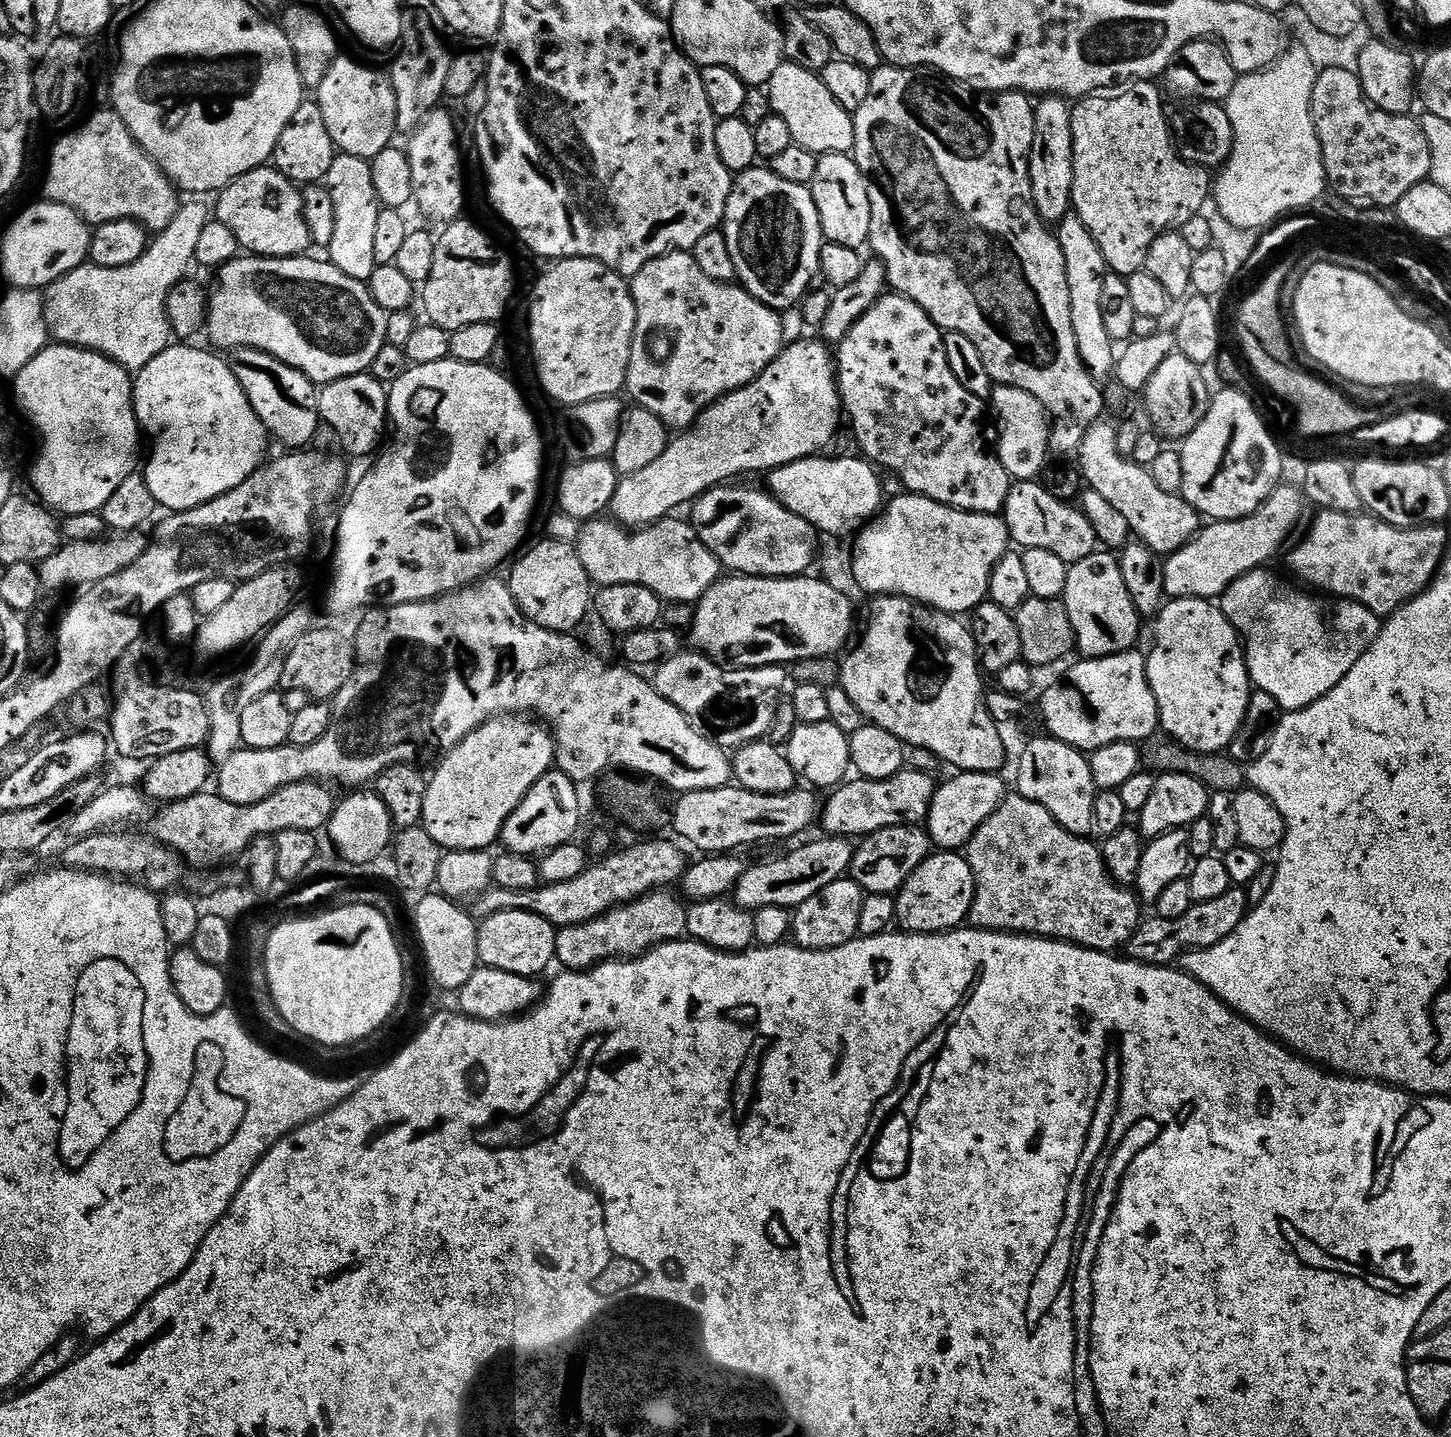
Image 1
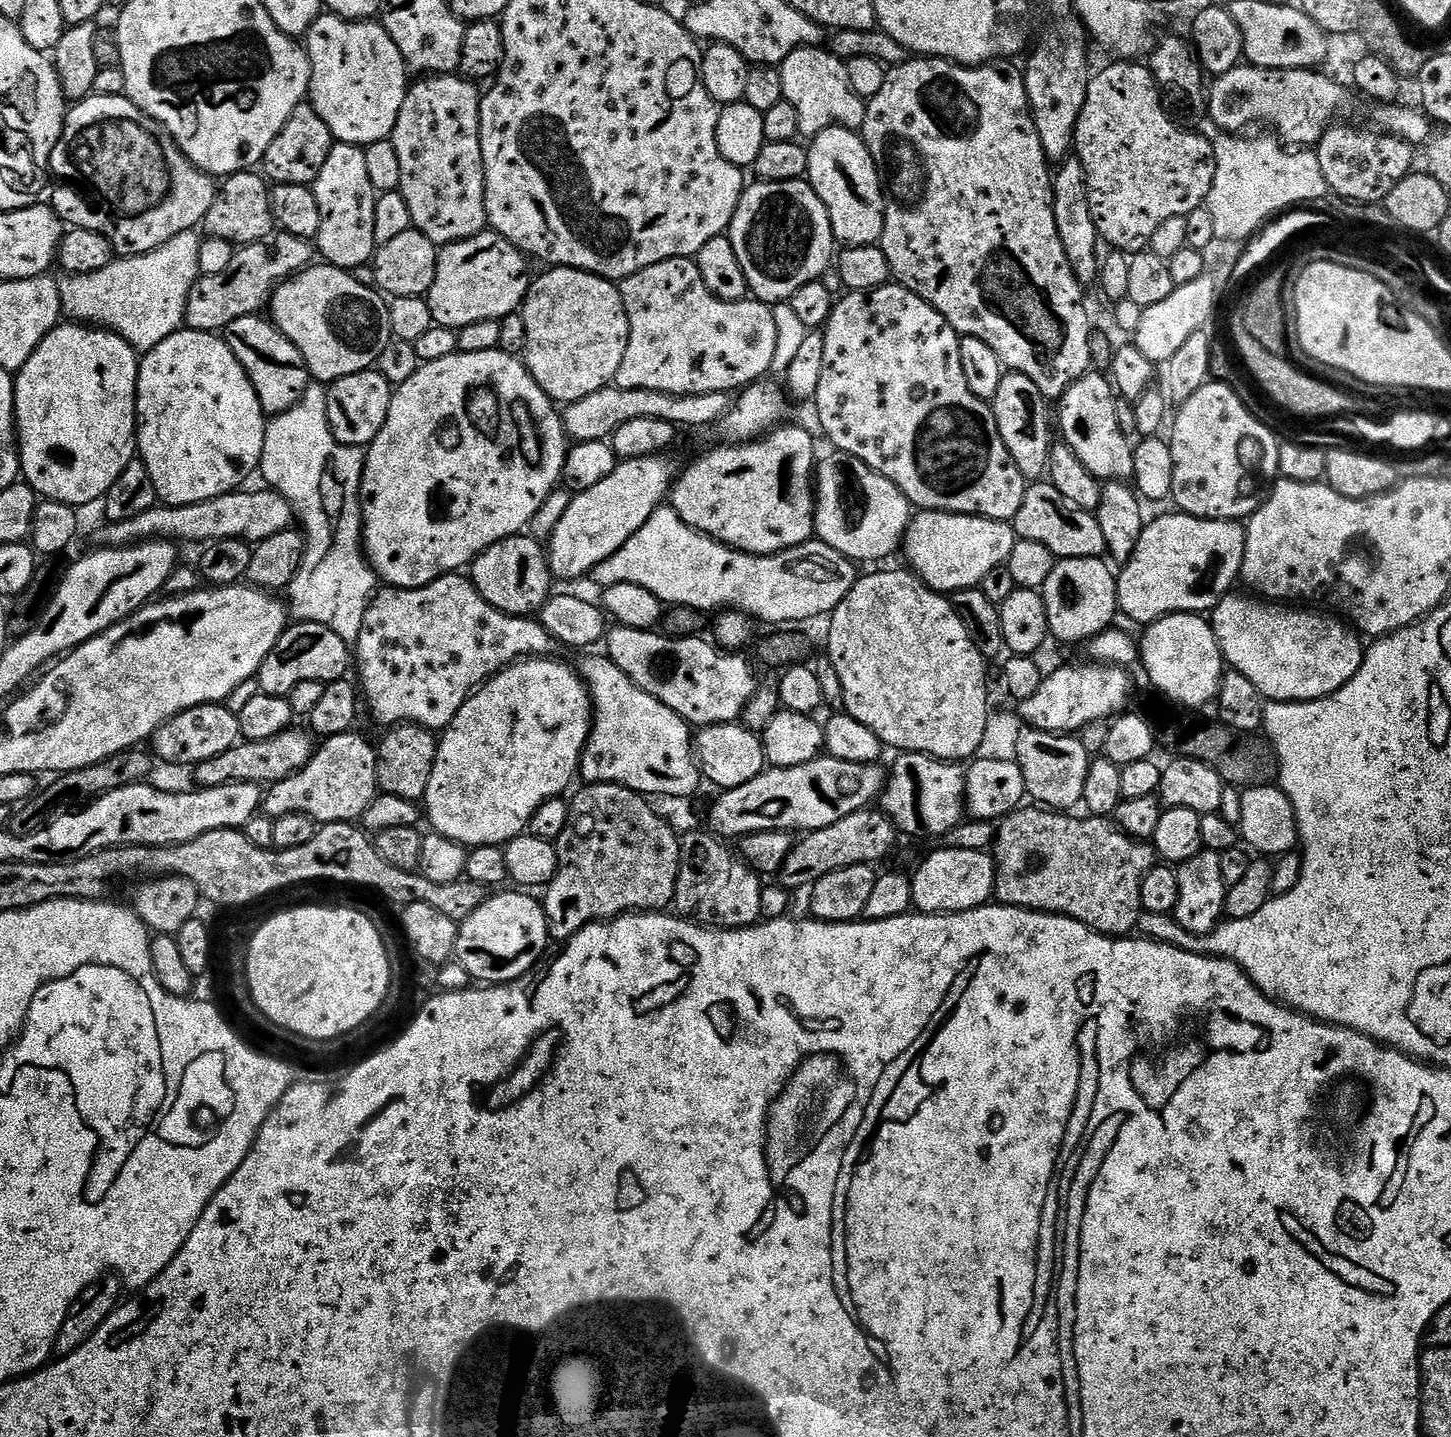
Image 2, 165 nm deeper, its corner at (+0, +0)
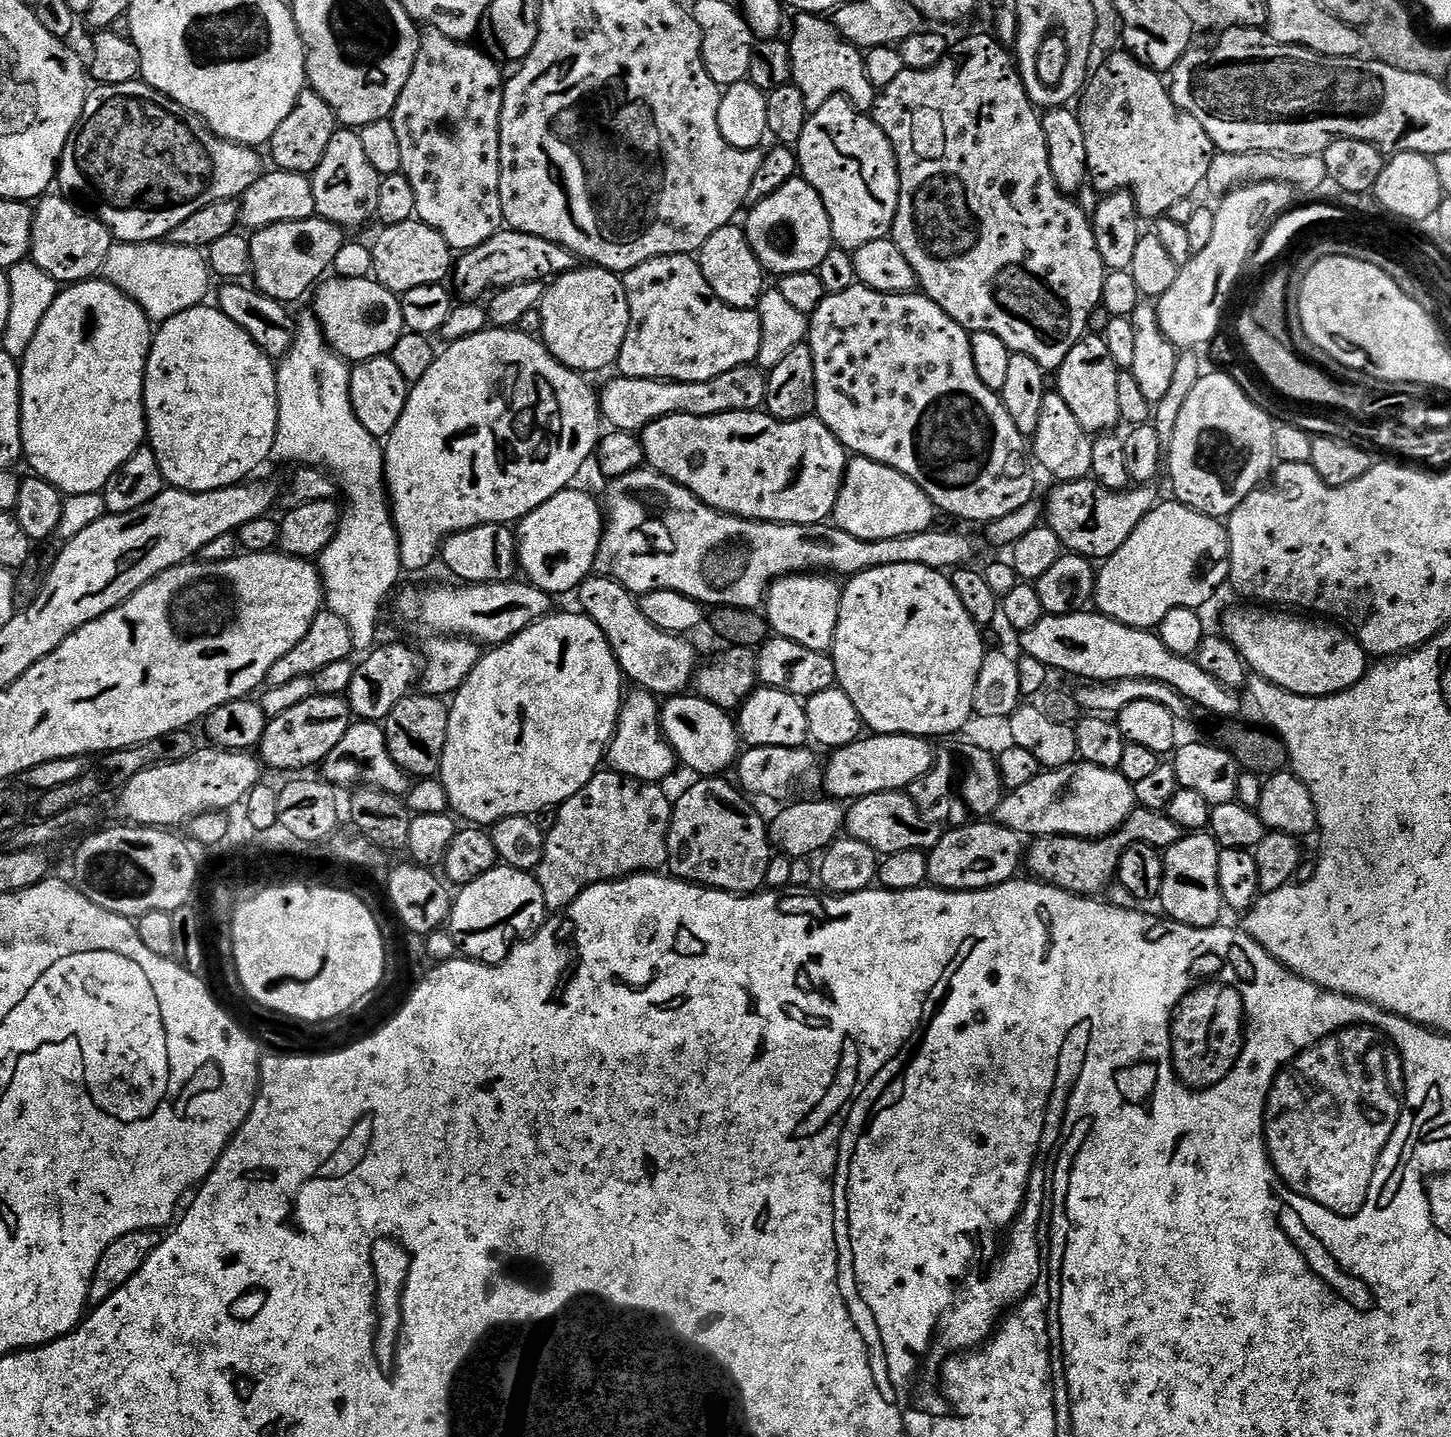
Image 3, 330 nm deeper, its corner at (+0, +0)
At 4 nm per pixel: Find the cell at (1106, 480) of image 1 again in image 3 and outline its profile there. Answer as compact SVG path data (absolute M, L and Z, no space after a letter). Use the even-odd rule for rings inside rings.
M1085 335L1066 354L1066 362L1055 373L1055 391L1070 406L1074 418L1078 418L1078 426L1082 426L1090 434L1099 434L1115 429L1121 423L1118 408L1118 378L1114 358L1110 358L1110 349L1106 347L1103 335Z

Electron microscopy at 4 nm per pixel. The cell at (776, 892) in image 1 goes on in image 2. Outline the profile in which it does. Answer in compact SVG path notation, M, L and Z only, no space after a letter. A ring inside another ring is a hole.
M869 806L842 818L842 822L834 822L834 826L801 835L778 873L779 883L789 890L807 889L834 870L859 864L879 865L879 860L886 859L895 850L898 829L887 812L875 812L874 809L875 807Z

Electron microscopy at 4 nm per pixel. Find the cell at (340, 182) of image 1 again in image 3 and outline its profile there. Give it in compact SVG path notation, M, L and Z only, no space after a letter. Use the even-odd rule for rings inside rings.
M338 130L334 138L330 138L330 146L318 170L310 179L314 190L316 215L343 221L349 229L358 228L375 217L378 210L378 186L380 175L374 166L370 166L370 158L366 158L366 149L362 147L362 138L356 130Z

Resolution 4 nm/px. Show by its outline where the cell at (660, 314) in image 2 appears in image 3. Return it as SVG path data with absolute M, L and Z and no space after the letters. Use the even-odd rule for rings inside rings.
M691 255L659 256L647 260L634 270L623 273L622 279L630 302L630 330L626 330L626 342L622 342L619 375L639 380L706 382L710 378L718 378L718 374L726 374L726 370L759 361L762 346L759 311L732 308L719 300L710 282L706 282L699 263Z

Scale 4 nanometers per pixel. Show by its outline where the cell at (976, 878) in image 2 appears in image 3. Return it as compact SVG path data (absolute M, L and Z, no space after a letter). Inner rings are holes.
M973 822L970 824L961 824L959 826L952 826L952 829L945 831L940 837L934 847L928 852L928 878L929 881L937 888L945 888L947 892L980 892L984 888L993 888L996 884L1005 884L1010 879L1013 879L1017 875L1016 872L1019 868L1022 868L1022 857L1026 852L1025 841L1020 837L1017 832L1010 830L1006 826L997 824L995 822Z

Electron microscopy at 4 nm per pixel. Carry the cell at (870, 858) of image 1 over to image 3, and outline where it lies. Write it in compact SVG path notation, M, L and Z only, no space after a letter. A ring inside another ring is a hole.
M1073 762L1064 768L1041 770L1024 786L1005 791L1002 802L994 813L995 823L1014 830L1022 838L1042 836L1077 836L1087 840L1098 840L1118 831L1137 808L1136 790L1133 784L1117 769L1103 769L1085 762Z

